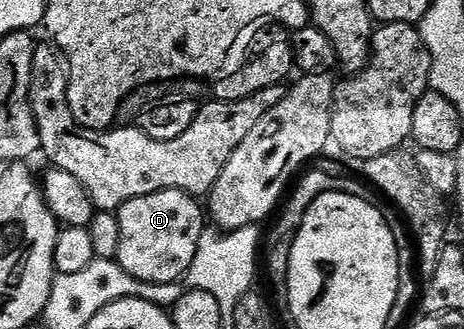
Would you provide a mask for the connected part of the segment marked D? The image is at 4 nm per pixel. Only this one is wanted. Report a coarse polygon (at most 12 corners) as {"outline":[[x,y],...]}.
{"outline":[[185,191],[115,212],[117,263],[144,283],[188,271],[207,215]]}

